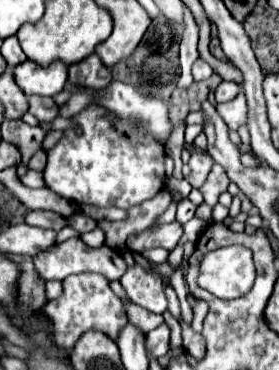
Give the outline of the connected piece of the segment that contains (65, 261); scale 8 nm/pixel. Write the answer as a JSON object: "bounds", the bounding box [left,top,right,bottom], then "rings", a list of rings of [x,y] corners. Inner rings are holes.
{"bounds":[33,237,127,281],"rings":[[[79,237],[77,239],[67,239],[59,245],[53,245],[51,249],[47,251],[41,251],[39,255],[33,257],[33,263],[39,271],[39,275],[45,279],[45,281],[51,281],[51,279],[57,279],[57,281],[63,281],[65,277],[69,275],[75,275],[75,273],[101,273],[105,275],[109,281],[119,280],[127,270],[127,264],[123,261],[121,253],[103,245],[103,247],[89,247],[85,245]]]}

